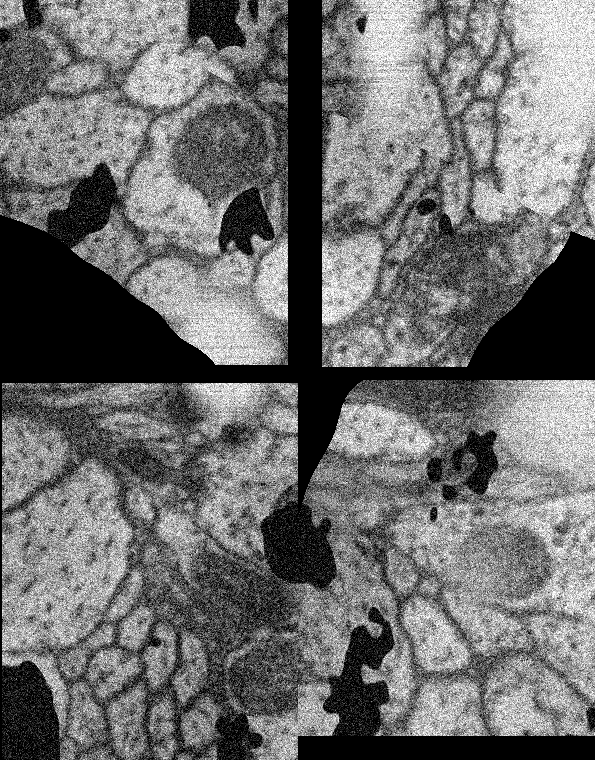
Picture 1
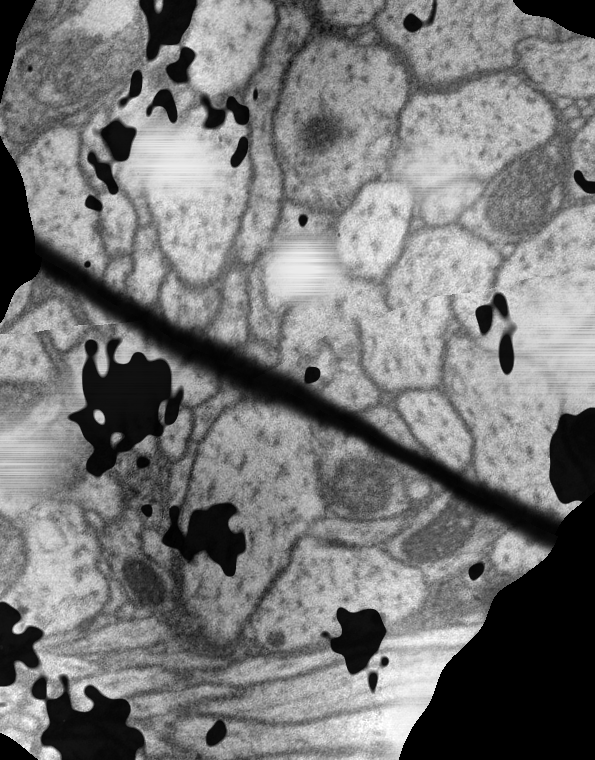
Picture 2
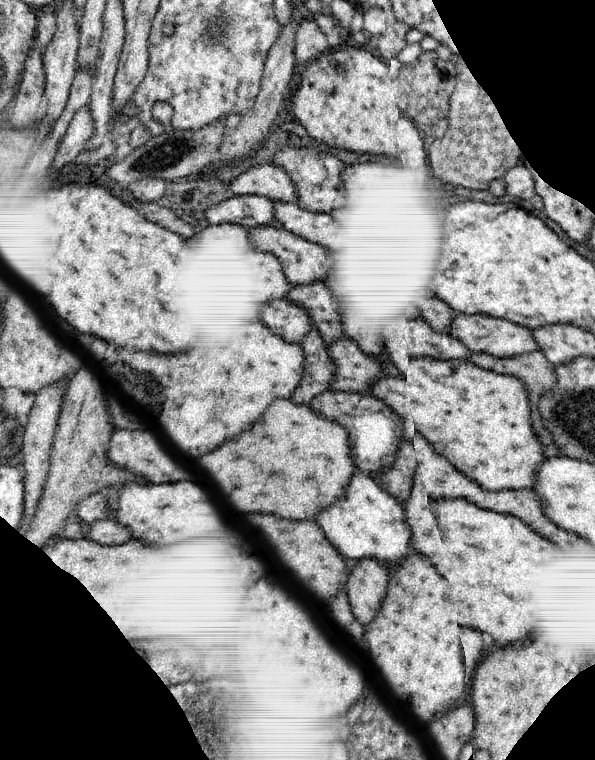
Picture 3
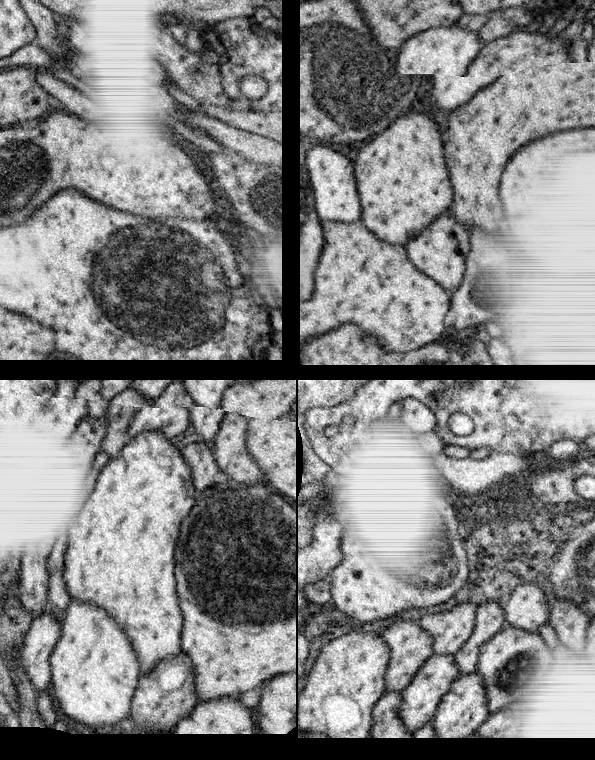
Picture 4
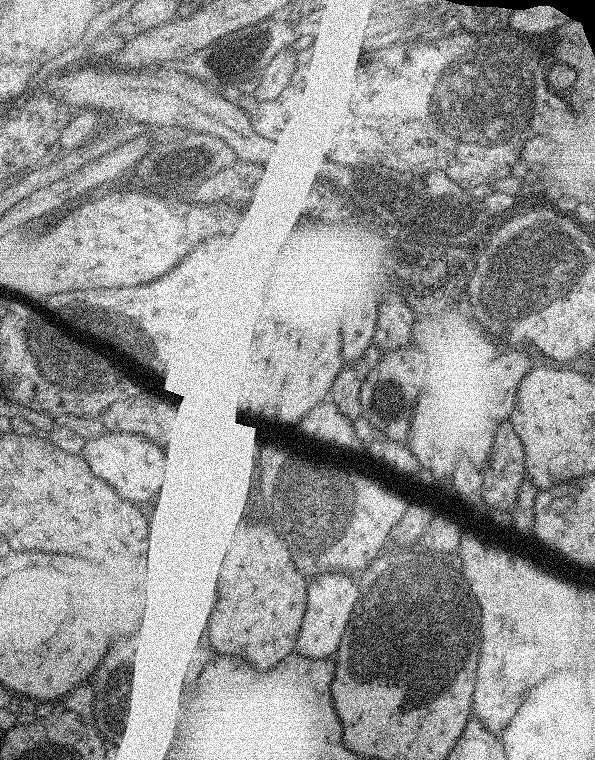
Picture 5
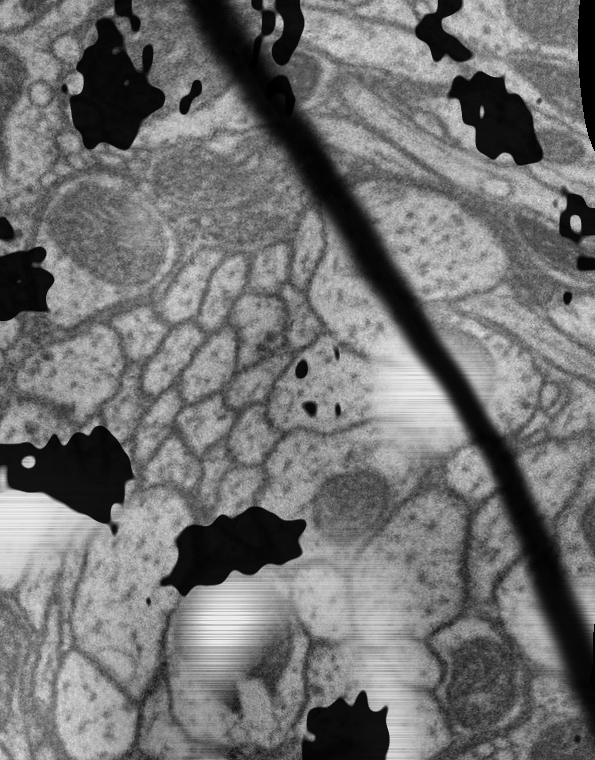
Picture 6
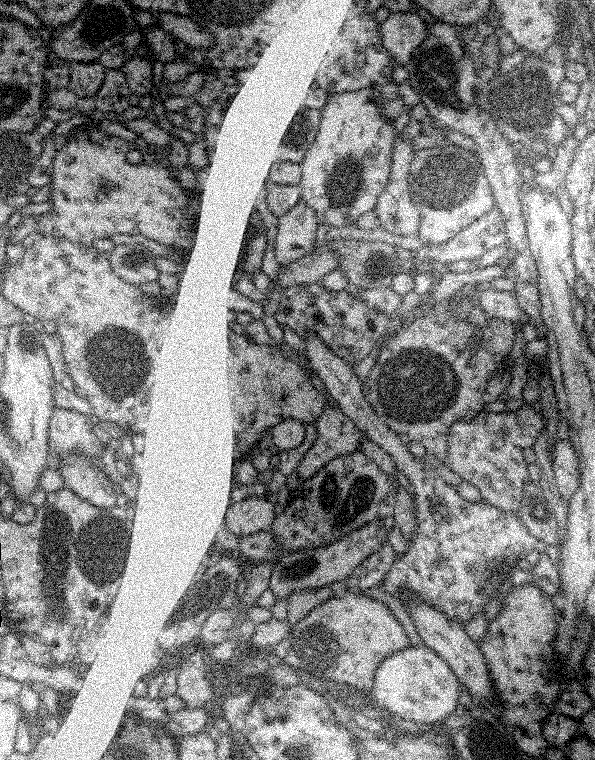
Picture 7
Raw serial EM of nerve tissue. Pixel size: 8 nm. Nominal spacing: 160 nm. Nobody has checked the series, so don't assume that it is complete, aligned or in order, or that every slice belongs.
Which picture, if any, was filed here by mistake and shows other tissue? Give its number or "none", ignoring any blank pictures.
7

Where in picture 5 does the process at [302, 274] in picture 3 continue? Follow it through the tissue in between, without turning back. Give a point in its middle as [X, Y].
[430, 433]

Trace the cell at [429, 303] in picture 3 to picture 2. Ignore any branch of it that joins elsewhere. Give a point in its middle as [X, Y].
[118, 268]

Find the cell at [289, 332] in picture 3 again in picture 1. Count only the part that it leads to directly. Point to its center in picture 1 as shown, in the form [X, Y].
[87, 725]

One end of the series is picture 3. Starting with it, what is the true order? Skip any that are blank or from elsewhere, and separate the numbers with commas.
3, 2, 1, 6, 5, 4

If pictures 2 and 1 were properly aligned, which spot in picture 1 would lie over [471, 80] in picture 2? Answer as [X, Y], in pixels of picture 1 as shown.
[68, 177]

